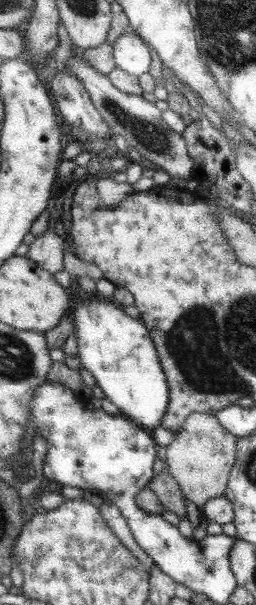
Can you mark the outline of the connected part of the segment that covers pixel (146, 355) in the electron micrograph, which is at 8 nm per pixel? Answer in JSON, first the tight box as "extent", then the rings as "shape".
{"extent":[73,294,169,430],"shape":[[[89,294],[75,295],[77,301],[73,308],[73,319],[75,320],[75,334],[78,342],[77,357],[83,368],[93,374],[97,386],[104,392],[119,410],[121,415],[126,415],[132,422],[142,425],[144,429],[154,430],[161,425],[164,414],[166,414],[169,403],[169,386],[166,375],[158,358],[156,346],[148,328],[140,318],[133,318],[130,314],[118,309],[112,303],[100,301]]]}

